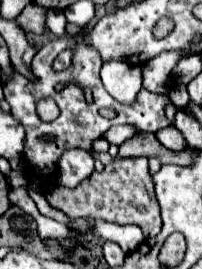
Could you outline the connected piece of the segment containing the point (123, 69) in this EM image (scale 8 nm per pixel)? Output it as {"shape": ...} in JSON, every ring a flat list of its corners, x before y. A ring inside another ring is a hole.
{"shape":[[104,62,102,84,120,104,134,104,142,90,142,68,124,62]]}

